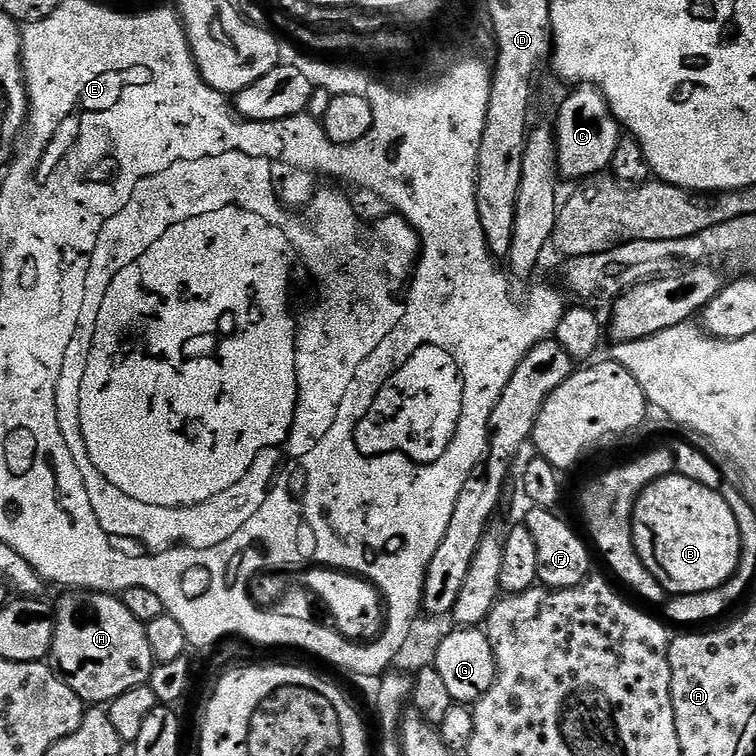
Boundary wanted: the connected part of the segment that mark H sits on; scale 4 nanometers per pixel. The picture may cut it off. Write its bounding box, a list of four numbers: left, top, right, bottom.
[50,590,154,706]

